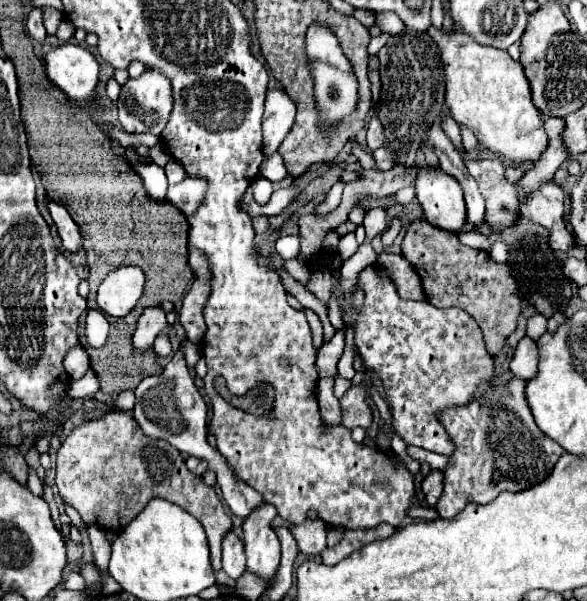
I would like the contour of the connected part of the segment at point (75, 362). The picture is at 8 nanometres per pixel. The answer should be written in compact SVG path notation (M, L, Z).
M78 344L74 346L66 356L64 356L64 370L68 372L70 380L80 380L86 370L90 368L90 362L88 362L88 354L86 350Z

